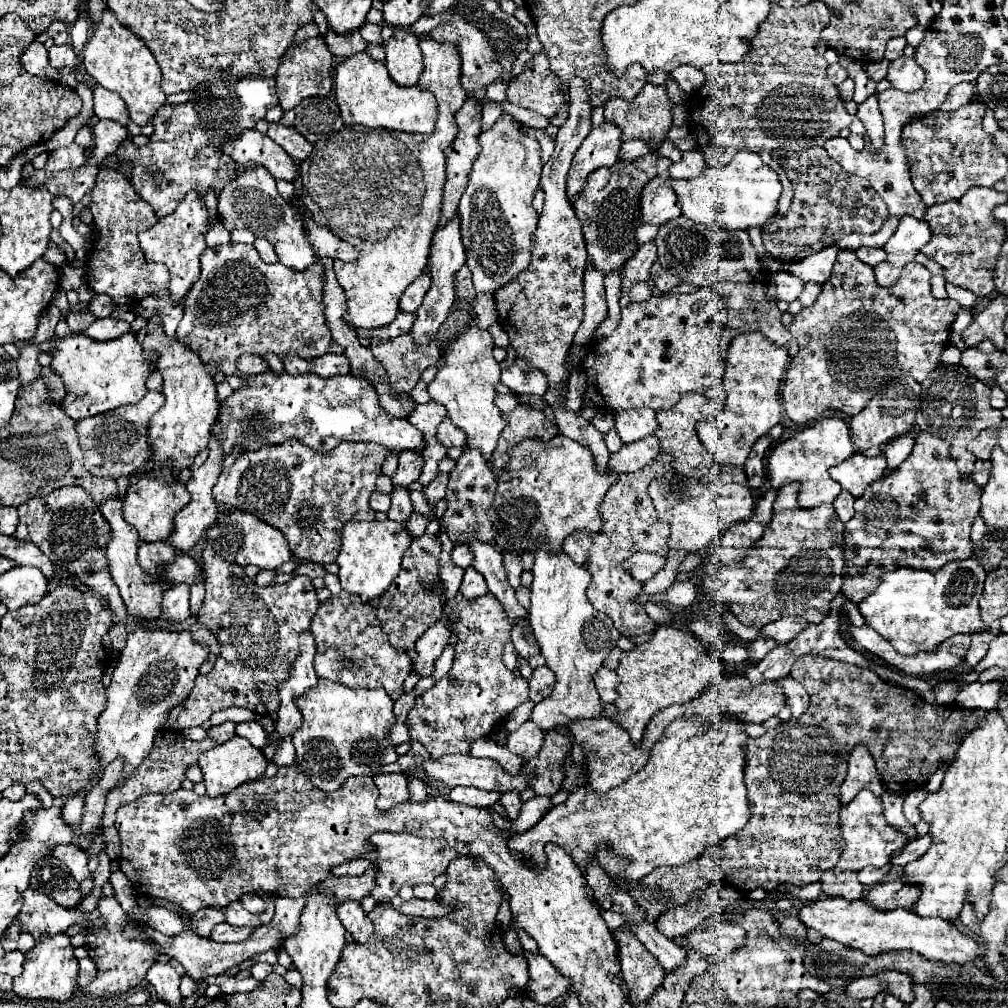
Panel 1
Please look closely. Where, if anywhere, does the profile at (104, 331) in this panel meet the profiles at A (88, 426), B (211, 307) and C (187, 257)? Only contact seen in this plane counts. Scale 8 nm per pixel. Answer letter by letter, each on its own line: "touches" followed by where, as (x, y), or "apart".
A: apart
B: apart
C: apart

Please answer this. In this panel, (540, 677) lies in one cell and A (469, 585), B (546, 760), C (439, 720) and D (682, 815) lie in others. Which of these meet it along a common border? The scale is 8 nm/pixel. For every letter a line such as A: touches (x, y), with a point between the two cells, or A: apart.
A: apart
B: apart
C: touches (528, 689)
D: apart

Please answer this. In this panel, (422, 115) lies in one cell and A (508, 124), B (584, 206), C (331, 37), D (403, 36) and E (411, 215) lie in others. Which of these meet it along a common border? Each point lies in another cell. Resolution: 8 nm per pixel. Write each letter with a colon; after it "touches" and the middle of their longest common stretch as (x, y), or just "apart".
A: apart
B: apart
C: touches (351, 55)
D: touches (393, 79)
E: touches (435, 103)

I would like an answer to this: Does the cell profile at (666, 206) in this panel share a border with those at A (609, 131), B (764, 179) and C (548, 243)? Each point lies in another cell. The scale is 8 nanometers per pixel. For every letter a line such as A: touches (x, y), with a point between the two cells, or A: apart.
A: apart
B: touches (675, 195)
C: apart

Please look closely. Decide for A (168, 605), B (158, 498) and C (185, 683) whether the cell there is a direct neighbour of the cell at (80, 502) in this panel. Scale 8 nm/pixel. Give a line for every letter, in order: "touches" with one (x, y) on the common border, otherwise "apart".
A: apart
B: apart
C: touches (125, 643)

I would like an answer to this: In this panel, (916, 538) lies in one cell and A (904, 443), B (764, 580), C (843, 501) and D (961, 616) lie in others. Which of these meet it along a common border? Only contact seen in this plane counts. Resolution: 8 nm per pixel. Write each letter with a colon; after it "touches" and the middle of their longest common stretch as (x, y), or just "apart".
A: touches (904, 459)
B: touches (843, 558)
C: touches (854, 513)
D: touches (911, 567)

